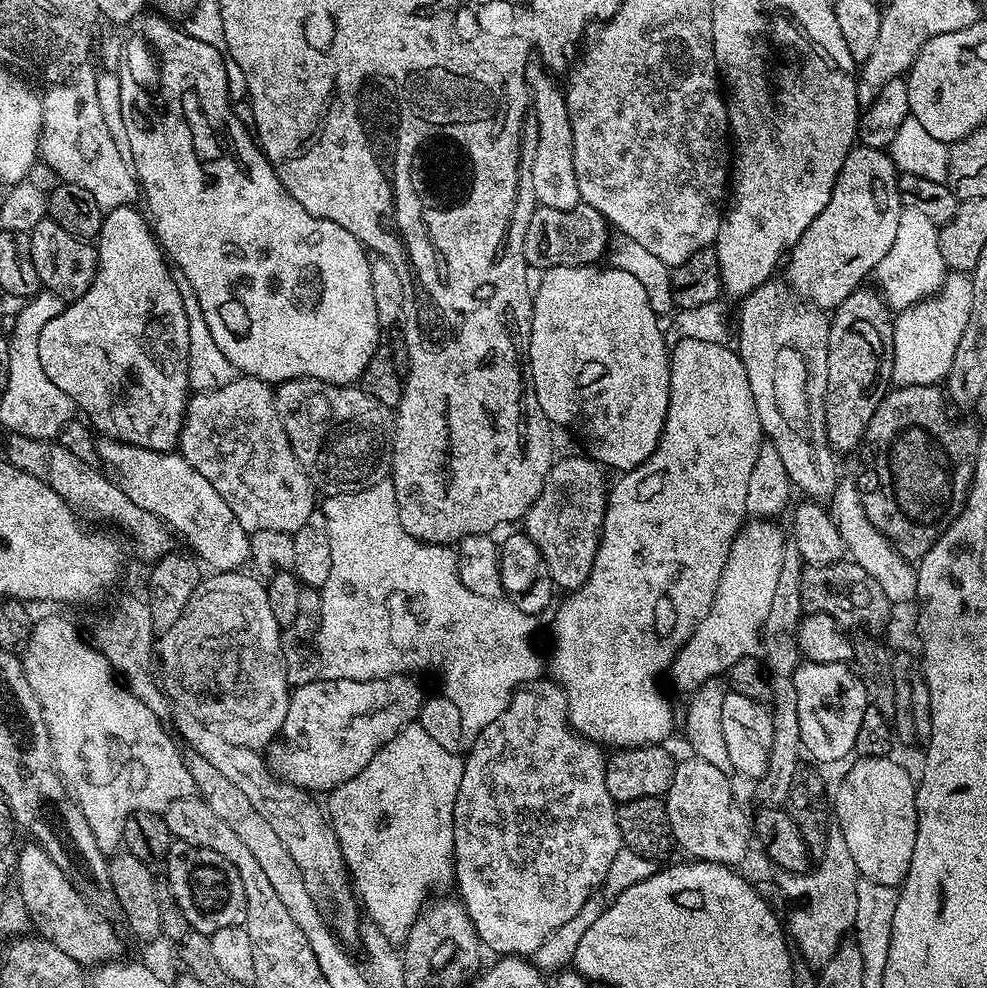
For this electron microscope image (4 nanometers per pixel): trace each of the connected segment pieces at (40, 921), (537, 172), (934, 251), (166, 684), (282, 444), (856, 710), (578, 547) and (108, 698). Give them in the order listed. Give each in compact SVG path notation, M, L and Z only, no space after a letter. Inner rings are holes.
M28 842L28 845L21 850L16 864L14 860L14 884L20 887L18 898L26 906L31 927L43 939L49 940L54 946L58 946L58 950L62 950L62 954L74 958L81 966L89 966L88 964L99 966L115 961L119 957L116 955L120 952L120 936L116 933L115 926L100 913L103 911L97 905L84 897L83 891L76 887L73 877L66 875L52 861L50 854L39 844Z
M539 62L529 63L524 77L538 122L538 146L532 167L537 205L550 210L570 210L574 205L581 203L581 199L578 194L578 178L574 178L574 130L570 130L565 89L556 88L555 82L552 81L555 79Z
M904 208L898 222L898 235L886 258L878 262L874 273L874 284L889 308L901 313L927 296L932 296L943 285L946 275L942 250L938 246L940 229L922 210Z
M244 570L218 572L205 575L201 579L200 585L196 587L194 594L190 598L190 602L186 602L186 610L182 610L178 622L174 622L174 626L170 626L170 630L166 630L159 637L158 664L162 669L163 687L177 705L189 708L202 722L206 722L211 728L215 728L218 734L222 734L222 738L226 738L226 742L234 742L234 746L246 746L247 748L264 750L267 749L273 740L279 737L280 731L284 728L286 710L290 699L290 685L286 678L288 667L282 658L282 646L280 645L282 625L274 622L274 613L270 610L270 598L268 597L265 581L252 574L247 576L246 573L247 571Z
M240 374L237 375L234 382L230 382L230 386L222 386L213 392L195 393L188 401L188 409L184 415L184 425L178 441L178 452L186 462L190 462L190 466L194 466L194 470L198 470L198 474L202 474L202 478L206 478L206 482L210 482L210 486L214 486L214 490L218 490L218 494L222 494L222 498L226 498L226 506L230 506L230 510L234 510L234 518L238 518L238 522L242 522L242 526L249 534L258 530L282 530L295 534L307 522L310 514L317 511L318 493L313 488L310 477L302 470L302 466L290 446L288 435L282 426L280 415L276 409L276 397L273 389L263 380L256 380L252 376Z
M802 662L796 667L794 674L794 690L798 690L798 726L803 751L809 752L816 760L824 764L832 764L835 760L844 760L853 755L858 738L858 726L862 726L862 714L869 708L869 700L862 682L847 663L814 664Z
M587 455L557 459L552 465L542 494L524 515L522 530L542 550L542 558L550 570L557 589L575 590L590 578L596 551L600 545L600 530L604 527L606 507L605 469Z
M60 616L37 619L22 649L22 663L30 690L34 690L42 706L60 777L68 785L69 792L75 795L82 814L86 814L86 822L90 822L90 830L94 830L94 838L100 849L105 854L112 854L121 847L130 814L163 813L170 802L193 795L196 787L194 778L190 778L190 770L184 765L181 749L176 749L177 741L173 733L168 733L160 725L163 724L161 717L146 710L146 706L134 698L132 691L124 687L112 671L103 654L85 640L70 621Z

